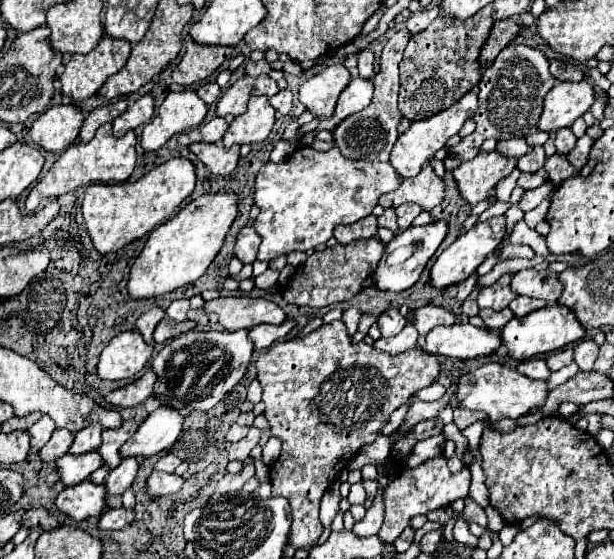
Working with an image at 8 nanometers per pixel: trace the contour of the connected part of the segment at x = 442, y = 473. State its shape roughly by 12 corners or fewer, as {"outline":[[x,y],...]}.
{"outline":[[447,458],[407,468],[385,490],[383,542],[413,516],[469,494],[471,472]]}

